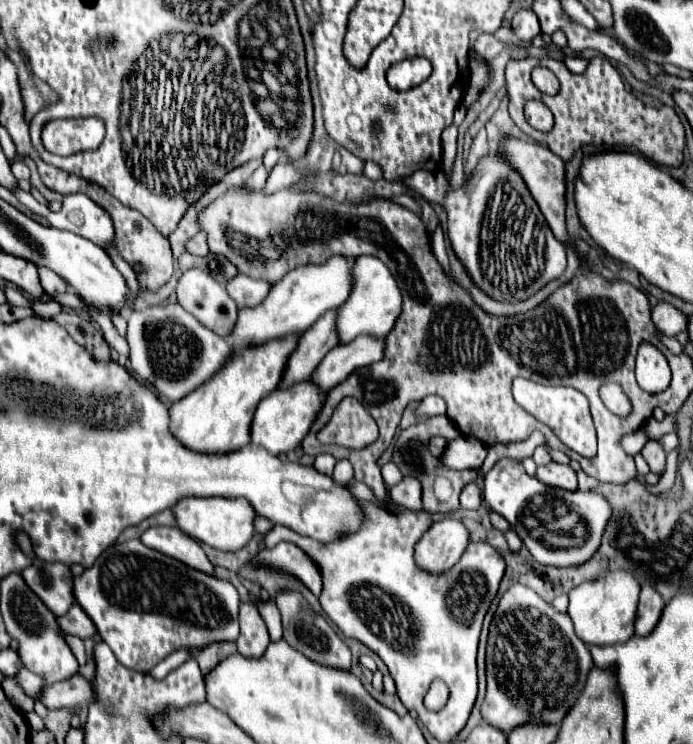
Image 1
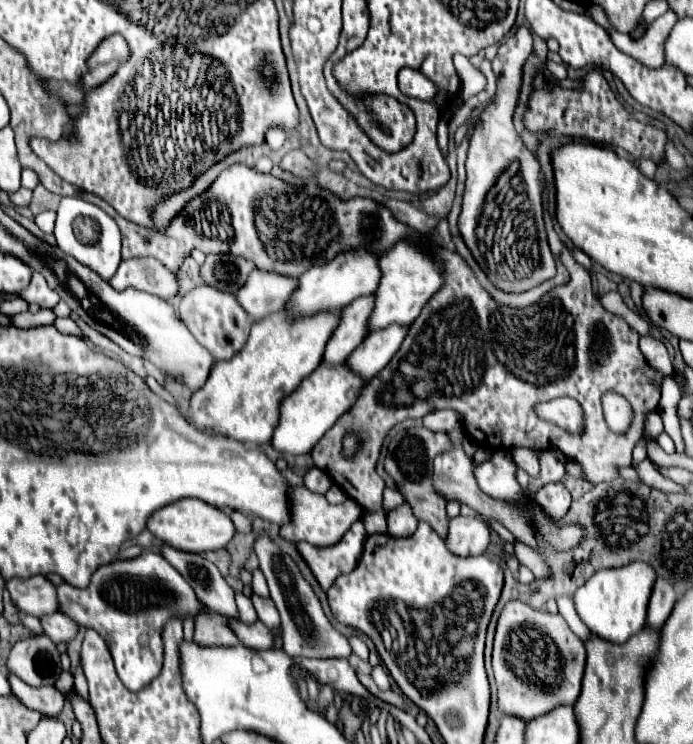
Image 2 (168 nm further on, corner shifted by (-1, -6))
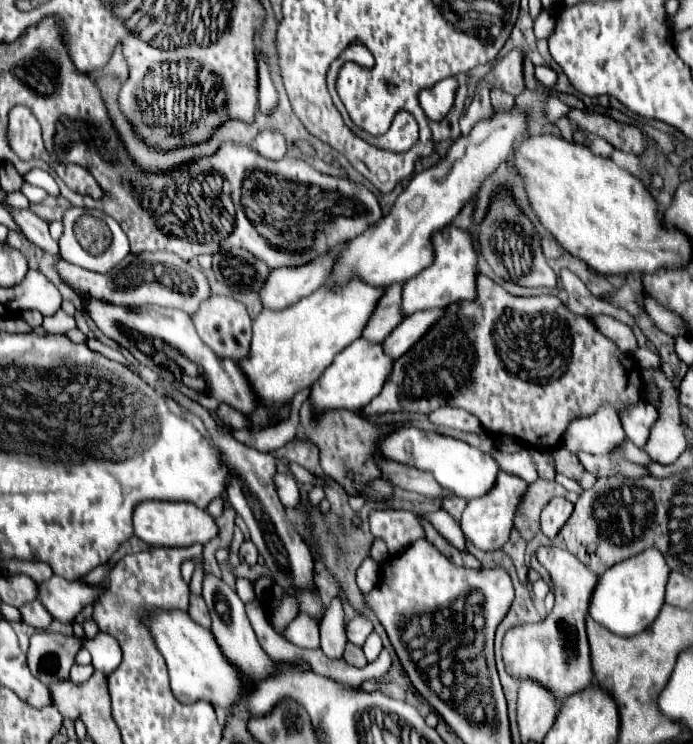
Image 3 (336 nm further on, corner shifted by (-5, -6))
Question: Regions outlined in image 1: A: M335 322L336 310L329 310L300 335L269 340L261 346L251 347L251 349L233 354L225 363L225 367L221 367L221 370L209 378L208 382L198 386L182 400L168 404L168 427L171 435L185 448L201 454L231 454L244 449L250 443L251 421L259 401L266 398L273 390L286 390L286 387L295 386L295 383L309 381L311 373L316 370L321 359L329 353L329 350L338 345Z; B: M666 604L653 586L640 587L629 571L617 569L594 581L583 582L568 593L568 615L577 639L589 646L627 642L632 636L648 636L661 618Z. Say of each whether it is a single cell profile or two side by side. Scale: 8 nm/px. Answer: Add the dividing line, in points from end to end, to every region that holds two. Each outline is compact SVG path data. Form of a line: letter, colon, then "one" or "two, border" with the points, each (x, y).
A: two, border (298, 335), (296, 345), (289, 354), (283, 372), (280, 375), (278, 388)
B: two, border (640, 587), (633, 623), (635, 634)

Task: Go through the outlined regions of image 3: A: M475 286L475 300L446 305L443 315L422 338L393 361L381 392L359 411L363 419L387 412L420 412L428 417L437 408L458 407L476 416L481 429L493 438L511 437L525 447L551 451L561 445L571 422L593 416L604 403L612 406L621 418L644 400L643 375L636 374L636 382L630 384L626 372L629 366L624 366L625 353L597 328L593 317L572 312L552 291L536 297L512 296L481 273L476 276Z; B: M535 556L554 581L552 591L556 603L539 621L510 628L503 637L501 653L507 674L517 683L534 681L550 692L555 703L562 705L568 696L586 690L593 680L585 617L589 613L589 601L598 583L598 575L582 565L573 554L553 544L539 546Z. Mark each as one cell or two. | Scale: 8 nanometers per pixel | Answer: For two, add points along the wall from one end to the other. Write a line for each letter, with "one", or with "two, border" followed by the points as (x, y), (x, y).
A: one
B: one

